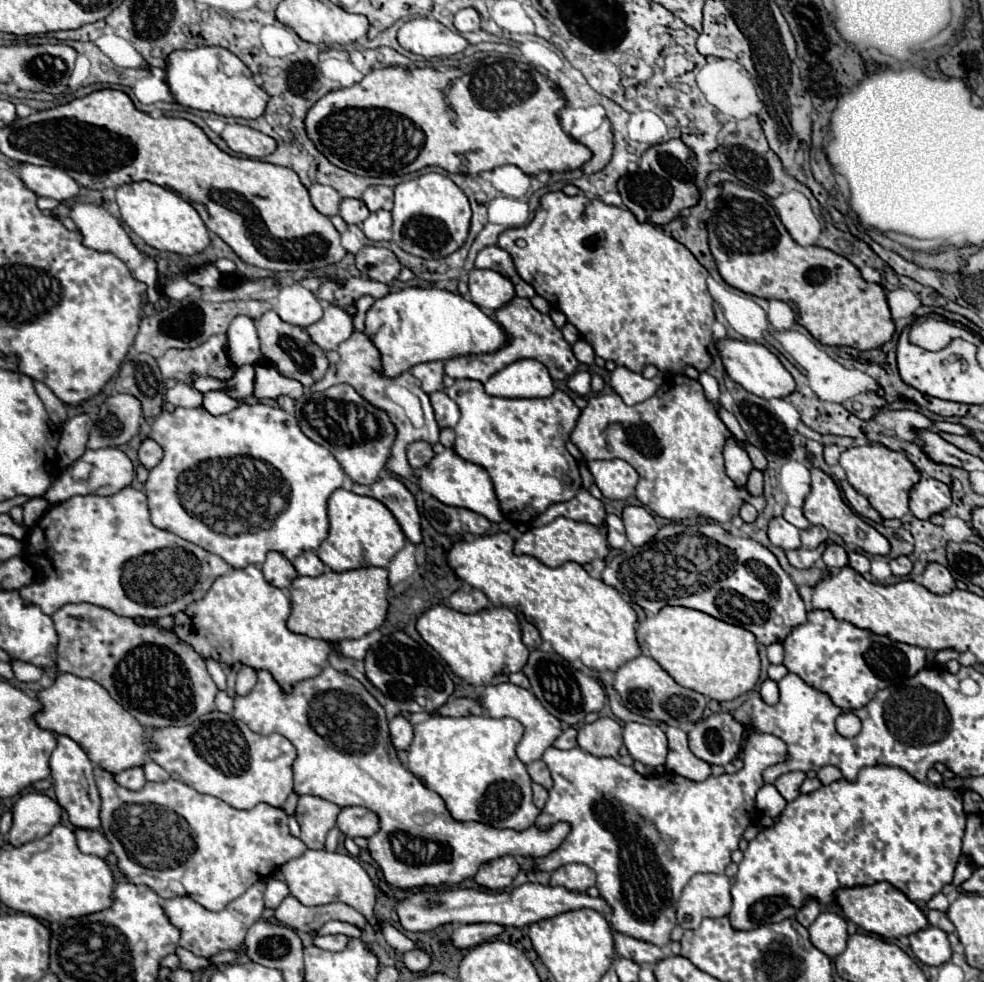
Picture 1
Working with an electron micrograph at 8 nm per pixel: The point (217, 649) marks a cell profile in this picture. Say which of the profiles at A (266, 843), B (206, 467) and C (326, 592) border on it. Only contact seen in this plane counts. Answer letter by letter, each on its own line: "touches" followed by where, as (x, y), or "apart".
A: apart
B: touches (245, 566)
C: touches (301, 633)

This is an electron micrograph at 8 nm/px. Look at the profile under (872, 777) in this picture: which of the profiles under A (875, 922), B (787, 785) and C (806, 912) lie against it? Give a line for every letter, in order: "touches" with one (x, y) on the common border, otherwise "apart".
A: touches (874, 883)
B: touches (795, 798)
C: touches (805, 902)

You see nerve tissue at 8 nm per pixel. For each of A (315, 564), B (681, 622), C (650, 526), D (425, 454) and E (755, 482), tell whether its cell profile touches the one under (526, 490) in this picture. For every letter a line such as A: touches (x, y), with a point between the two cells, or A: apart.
A: apart
B: apart
C: apart
D: apart
E: apart

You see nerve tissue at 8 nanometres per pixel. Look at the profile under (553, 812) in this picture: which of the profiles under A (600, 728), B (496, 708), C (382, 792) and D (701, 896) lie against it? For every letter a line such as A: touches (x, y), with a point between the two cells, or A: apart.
A: touches (596, 755)
B: touches (545, 750)
C: touches (562, 841)
D: touches (685, 885)

